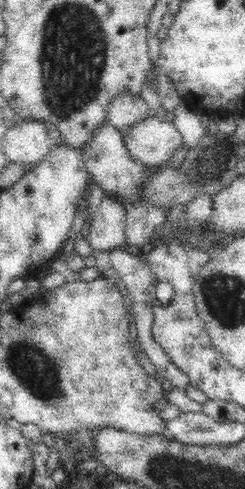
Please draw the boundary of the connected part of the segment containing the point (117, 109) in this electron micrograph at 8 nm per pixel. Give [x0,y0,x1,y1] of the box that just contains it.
[105,95,151,132]

